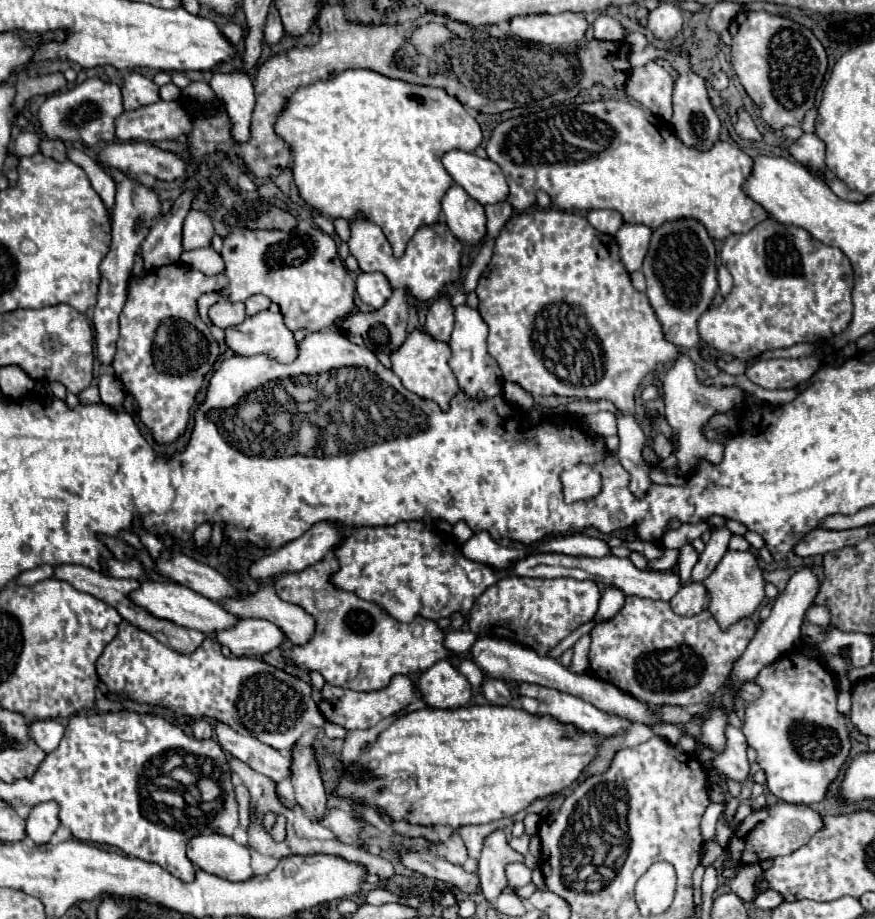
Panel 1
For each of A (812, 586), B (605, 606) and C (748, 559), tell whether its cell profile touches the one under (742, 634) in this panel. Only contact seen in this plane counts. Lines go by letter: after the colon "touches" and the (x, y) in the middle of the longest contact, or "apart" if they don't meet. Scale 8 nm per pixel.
A: touches (741, 655)
B: touches (616, 612)
C: touches (718, 622)

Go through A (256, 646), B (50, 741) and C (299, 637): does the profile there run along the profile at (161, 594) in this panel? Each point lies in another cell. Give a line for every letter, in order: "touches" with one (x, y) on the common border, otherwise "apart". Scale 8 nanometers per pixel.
A: touches (225, 627)
B: apart
C: touches (227, 611)

